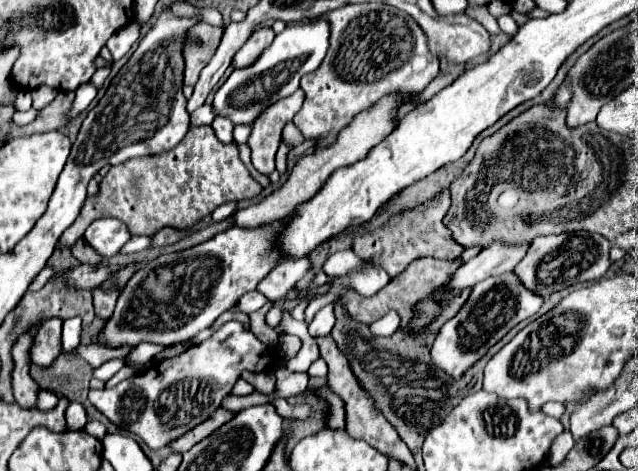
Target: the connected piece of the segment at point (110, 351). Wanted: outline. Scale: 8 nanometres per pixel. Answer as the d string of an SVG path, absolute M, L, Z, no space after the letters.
M79 345L73 353L79 353L91 367L99 367L109 359L125 359L129 351L133 351L131 345L121 345L121 347L105 347L105 345L81 347Z

